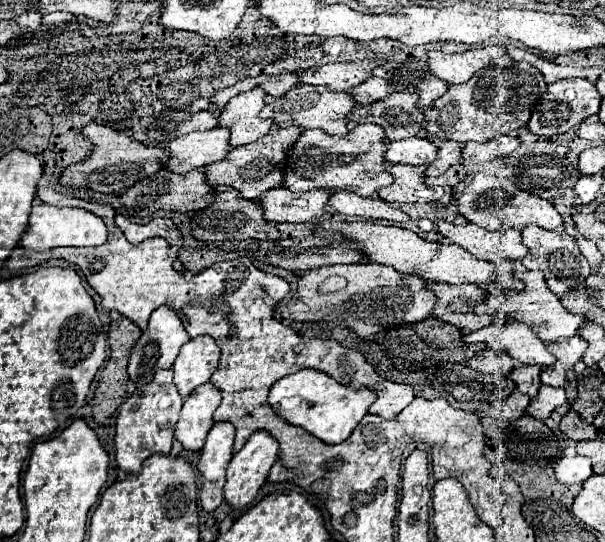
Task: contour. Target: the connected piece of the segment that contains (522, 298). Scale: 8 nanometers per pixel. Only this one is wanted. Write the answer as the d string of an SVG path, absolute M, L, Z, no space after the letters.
M522 271L522 273L516 273L516 277L520 277L526 283L524 291L516 293L516 291L508 291L508 289L504 291L500 287L498 289L490 287L488 299L476 307L476 313L504 313L504 315L508 315L516 321L522 321L522 323L530 325L544 343L552 343L552 341L564 339L564 337L574 337L578 333L578 329L580 329L580 325L584 325L586 317L568 313L568 309L564 309L560 297L556 297L548 289L548 283L544 281L544 273Z

